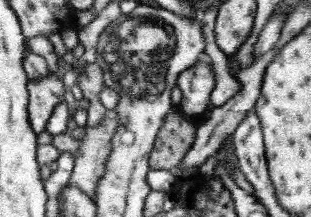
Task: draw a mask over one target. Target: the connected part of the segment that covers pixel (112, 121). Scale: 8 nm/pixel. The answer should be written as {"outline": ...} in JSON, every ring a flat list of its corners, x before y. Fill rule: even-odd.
{"outline":[[108,110,102,127,85,127,86,134,75,157,75,170,71,181,94,201,98,182,104,175,108,159,112,155,113,136,118,133,118,127,120,127,118,110]]}

